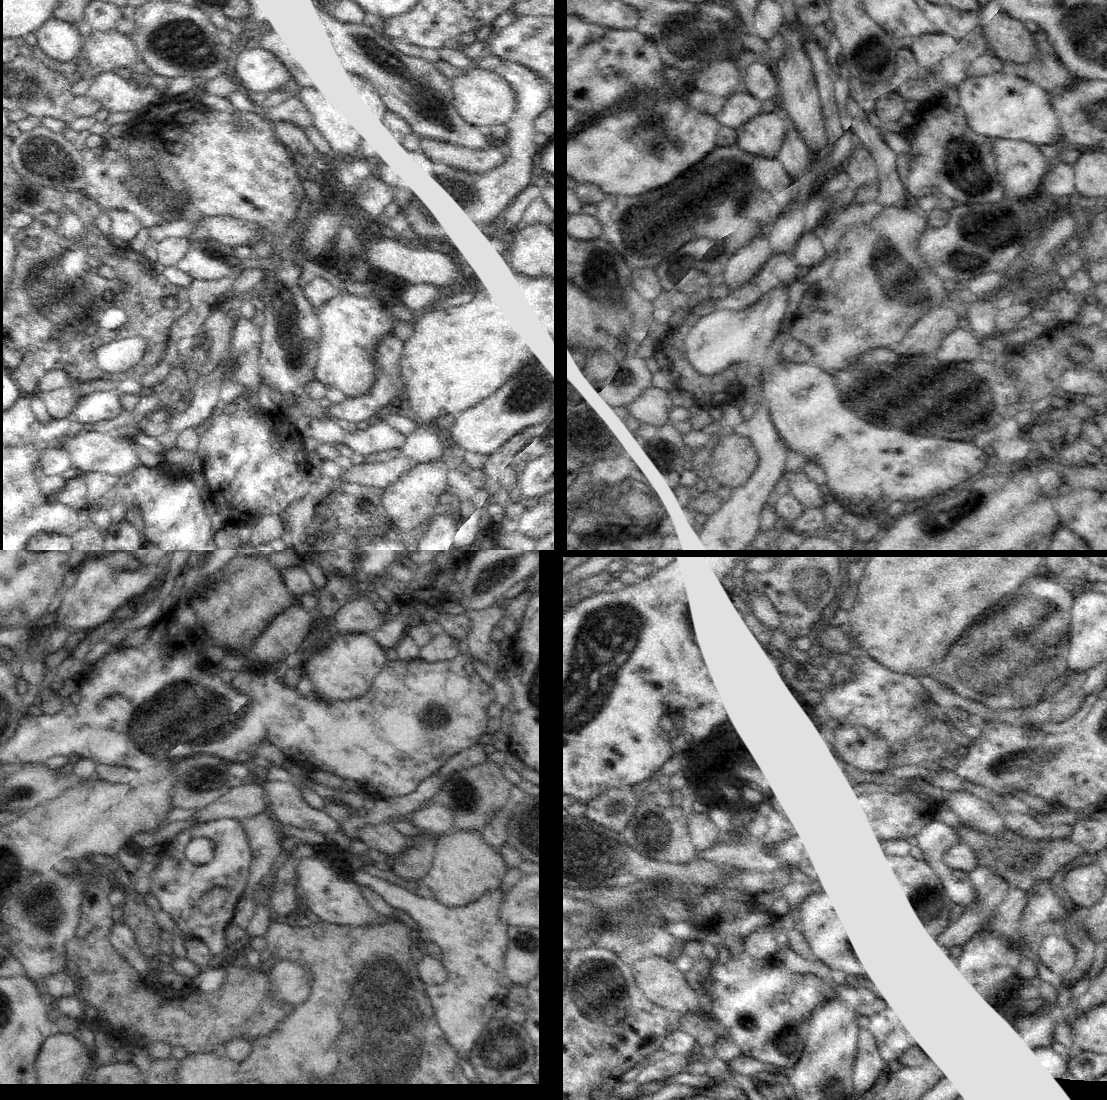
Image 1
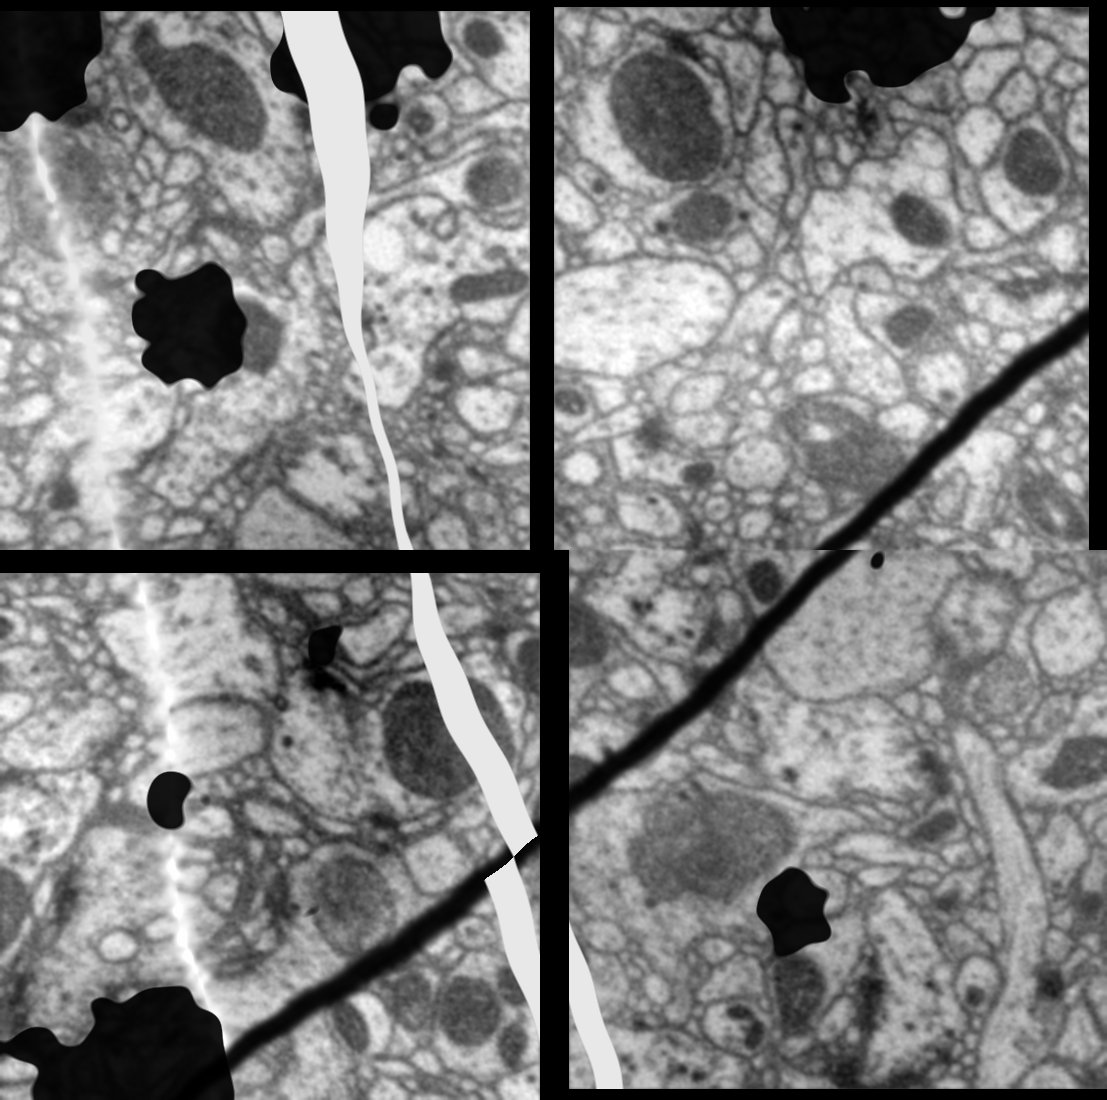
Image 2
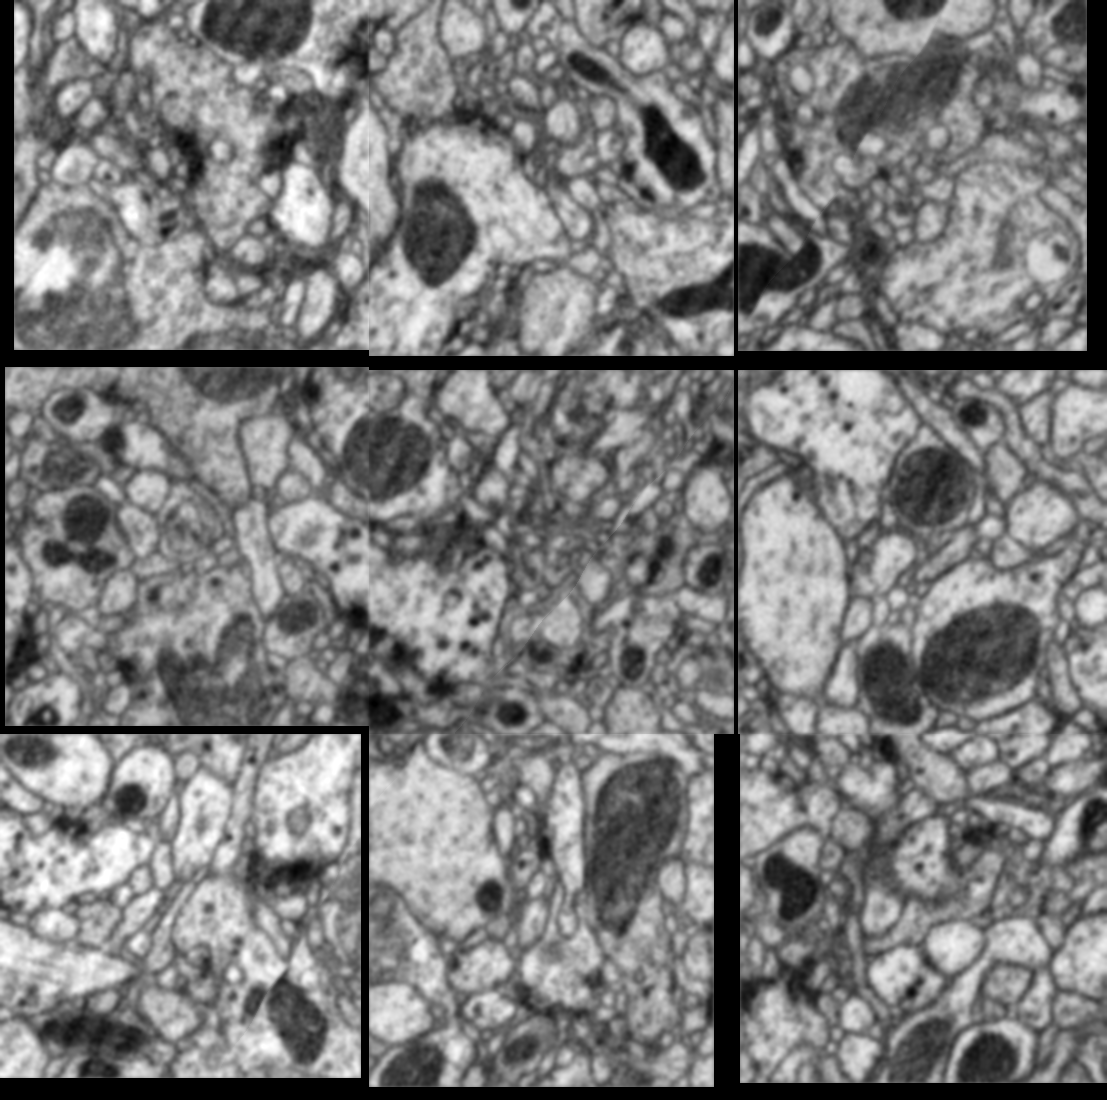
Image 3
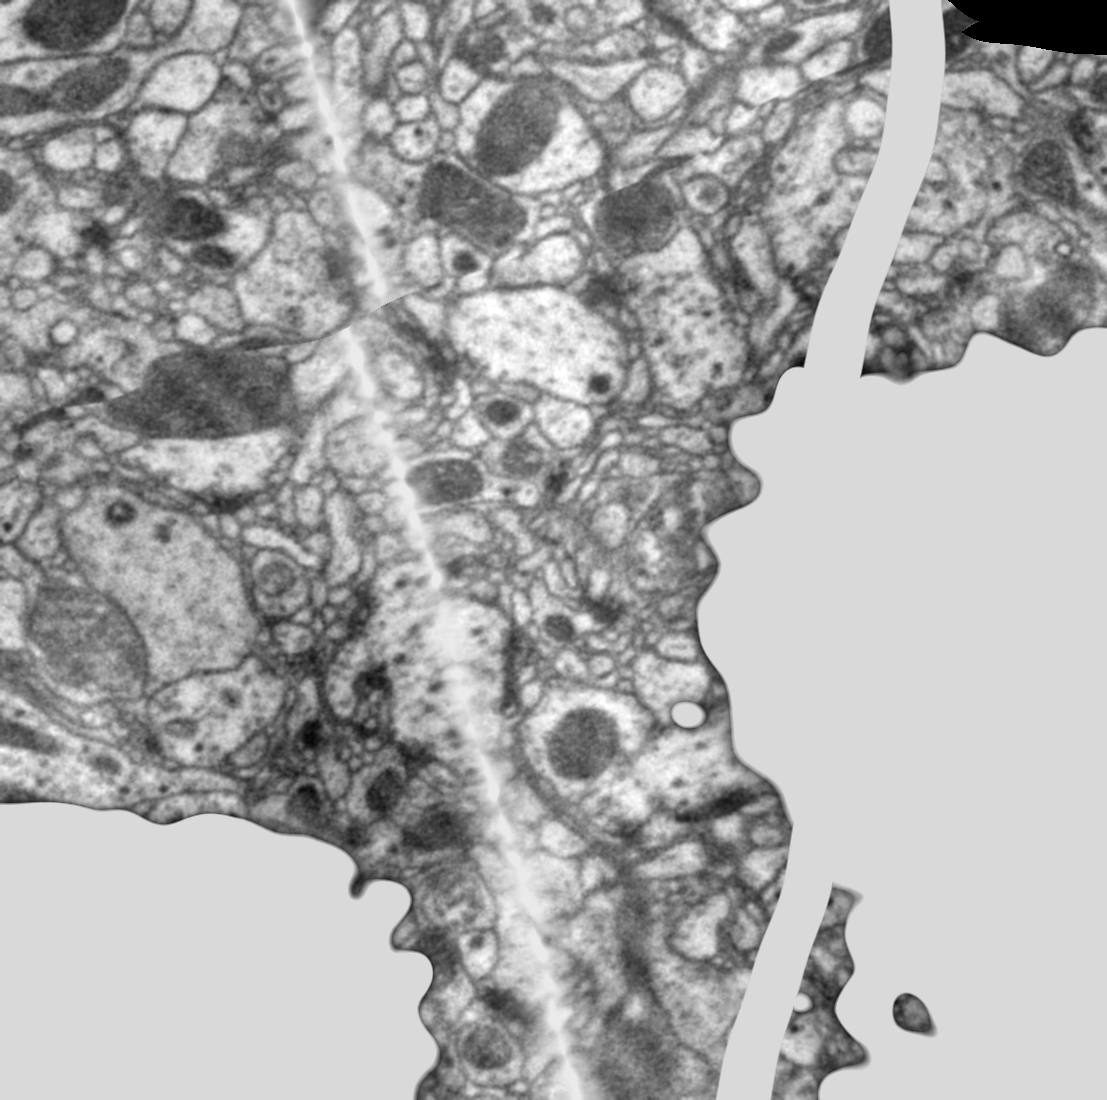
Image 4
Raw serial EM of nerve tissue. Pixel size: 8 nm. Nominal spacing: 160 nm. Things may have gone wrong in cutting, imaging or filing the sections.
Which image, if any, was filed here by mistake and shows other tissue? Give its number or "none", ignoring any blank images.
none

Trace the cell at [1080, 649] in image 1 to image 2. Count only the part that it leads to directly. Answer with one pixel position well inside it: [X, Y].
[1067, 637]

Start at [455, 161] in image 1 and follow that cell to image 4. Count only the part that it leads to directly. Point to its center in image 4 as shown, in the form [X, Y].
[689, 145]

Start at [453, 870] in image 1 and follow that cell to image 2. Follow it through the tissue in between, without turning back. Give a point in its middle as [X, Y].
[435, 863]

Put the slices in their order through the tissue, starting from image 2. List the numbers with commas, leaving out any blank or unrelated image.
2, 3, 4, 1

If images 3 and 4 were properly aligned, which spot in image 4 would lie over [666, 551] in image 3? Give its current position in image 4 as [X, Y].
[525, 460]

